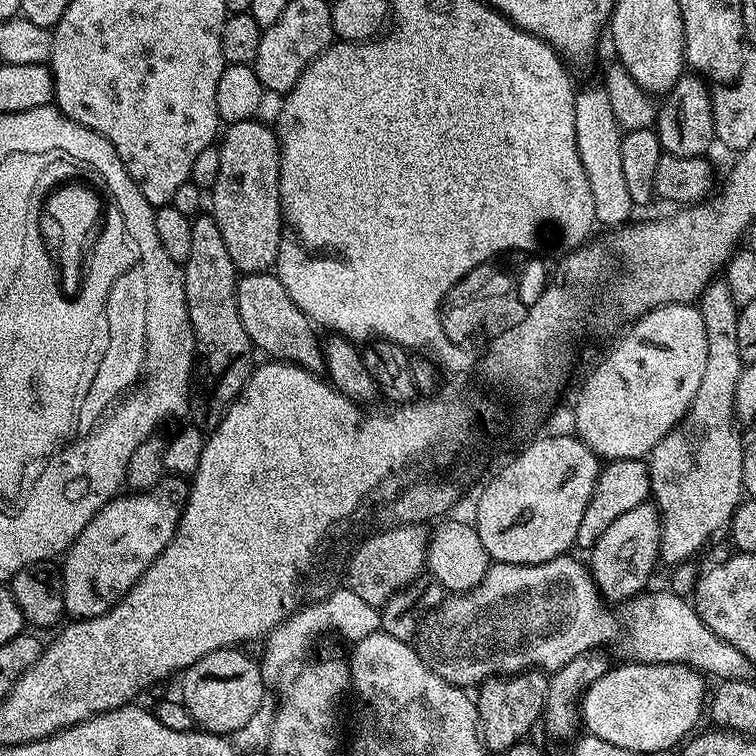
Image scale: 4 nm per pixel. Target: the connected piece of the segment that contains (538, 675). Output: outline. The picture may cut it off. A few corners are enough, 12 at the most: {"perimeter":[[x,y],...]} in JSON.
{"perimeter":[[525,670],[479,685],[482,739],[492,754],[541,719],[548,676]]}

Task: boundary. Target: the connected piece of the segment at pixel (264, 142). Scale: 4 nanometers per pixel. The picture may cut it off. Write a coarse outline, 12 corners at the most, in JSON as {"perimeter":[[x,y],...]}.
{"perimeter":[[231,125],[210,214],[240,274],[269,271],[284,233],[280,138]]}

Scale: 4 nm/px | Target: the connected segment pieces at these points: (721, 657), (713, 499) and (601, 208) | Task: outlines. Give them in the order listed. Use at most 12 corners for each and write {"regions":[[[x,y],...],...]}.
{"regions":[[[652,591],[627,601],[620,640],[638,664],[686,664],[717,681],[746,654],[689,601]],[[698,307],[708,357],[647,457],[660,560],[688,560],[745,495],[738,309]],[[603,87],[577,91],[574,134],[597,225],[634,205],[622,129]]]}

